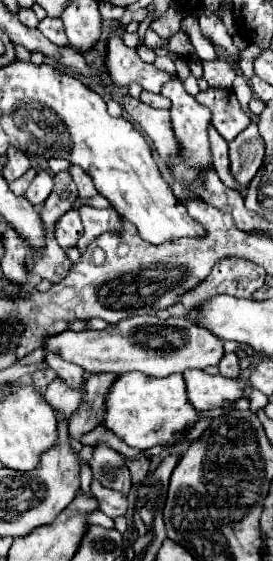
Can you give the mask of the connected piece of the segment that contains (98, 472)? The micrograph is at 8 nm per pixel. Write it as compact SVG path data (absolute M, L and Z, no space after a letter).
M100 441L92 447L90 467L92 467L94 479L98 479L102 487L128 495L132 487L132 479L130 479L130 471L124 455L120 455L118 451L110 449L106 443Z

